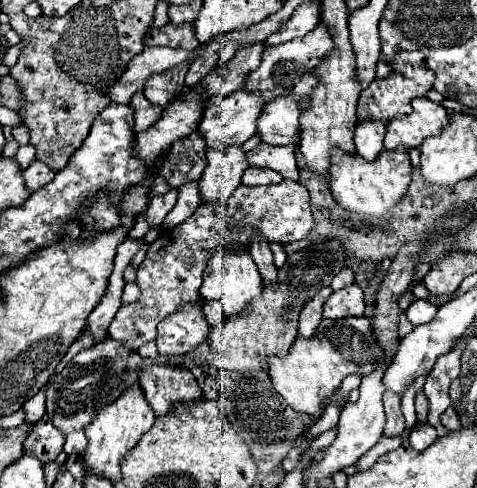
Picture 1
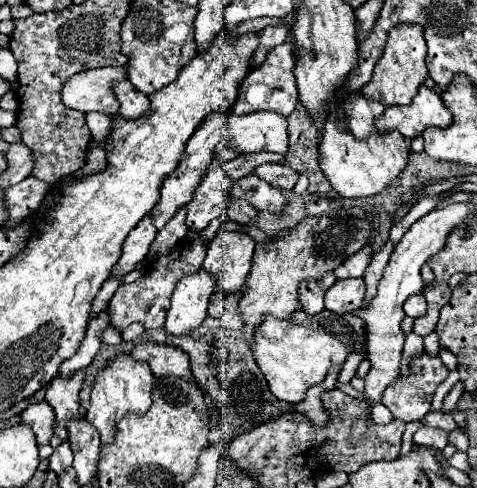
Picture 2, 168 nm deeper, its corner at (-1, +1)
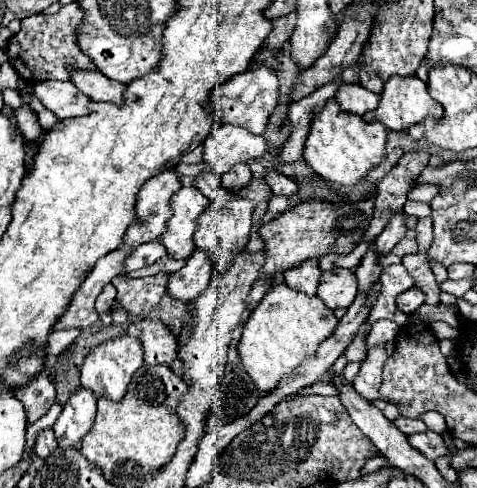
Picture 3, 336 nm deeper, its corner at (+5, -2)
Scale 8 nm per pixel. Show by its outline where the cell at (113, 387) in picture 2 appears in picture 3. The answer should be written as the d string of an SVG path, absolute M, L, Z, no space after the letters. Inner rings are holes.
M120 334L116 338L110 338L98 346L94 346L86 358L84 364L80 368L82 374L82 386L92 390L96 394L96 398L110 398L110 400L122 400L126 394L126 388L130 384L132 374L142 366L142 344L138 344L138 340L134 340L128 334Z

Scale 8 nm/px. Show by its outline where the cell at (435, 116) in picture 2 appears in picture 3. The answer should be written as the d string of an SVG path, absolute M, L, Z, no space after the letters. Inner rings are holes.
M390 76L384 84L384 90L380 94L380 104L374 112L366 112L364 120L370 122L372 118L382 122L388 130L406 130L410 128L412 124L418 124L422 122L426 116L434 116L434 118L442 118L444 114L444 108L442 104L438 104L426 90L426 84L418 78L418 76L408 76L408 78L402 78L402 76Z

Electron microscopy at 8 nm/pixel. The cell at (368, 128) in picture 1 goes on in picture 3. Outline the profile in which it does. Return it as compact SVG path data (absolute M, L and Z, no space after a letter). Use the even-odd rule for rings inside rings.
M342 84L342 88L338 88L336 100L346 112L352 112L358 116L364 116L368 110L376 110L378 106L378 96L362 88L360 84Z

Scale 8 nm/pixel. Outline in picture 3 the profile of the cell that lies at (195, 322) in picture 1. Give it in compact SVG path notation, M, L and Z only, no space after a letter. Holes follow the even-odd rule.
M196 248L192 256L186 260L184 268L170 274L168 278L168 294L184 304L190 304L196 296L200 296L210 280L212 280L214 264L206 252Z

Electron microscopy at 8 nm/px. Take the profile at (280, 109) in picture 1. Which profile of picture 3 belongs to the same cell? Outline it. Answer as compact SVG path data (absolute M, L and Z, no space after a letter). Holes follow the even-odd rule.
M232 124L216 126L206 140L204 146L204 162L216 176L222 176L238 162L256 160L266 152L264 136L254 136L246 128L238 128Z

